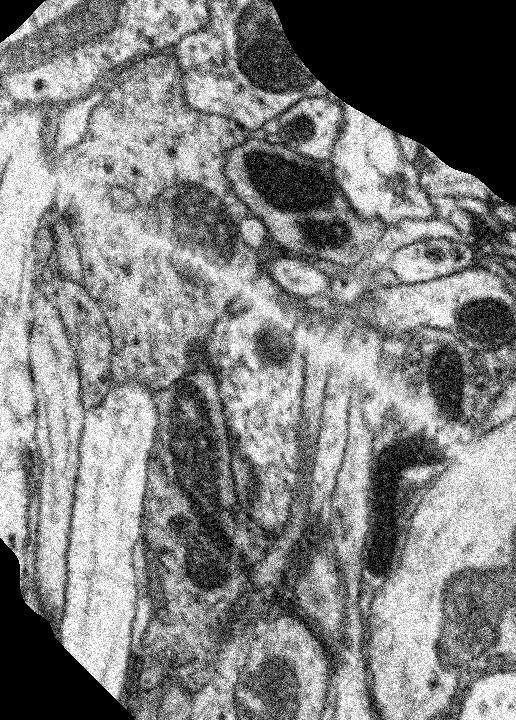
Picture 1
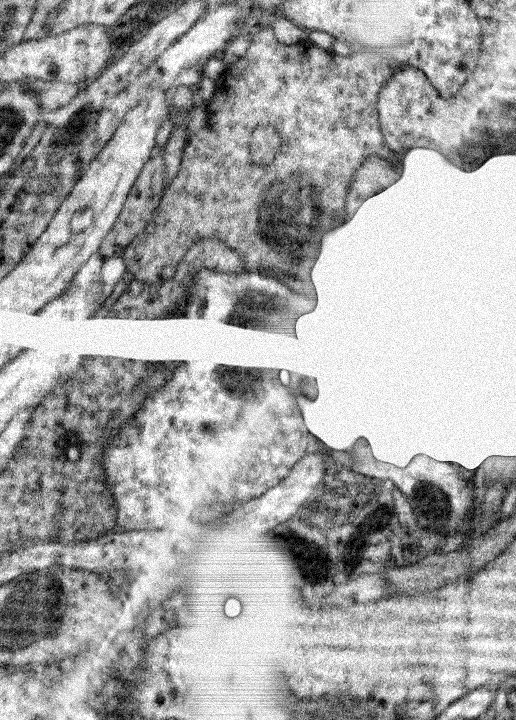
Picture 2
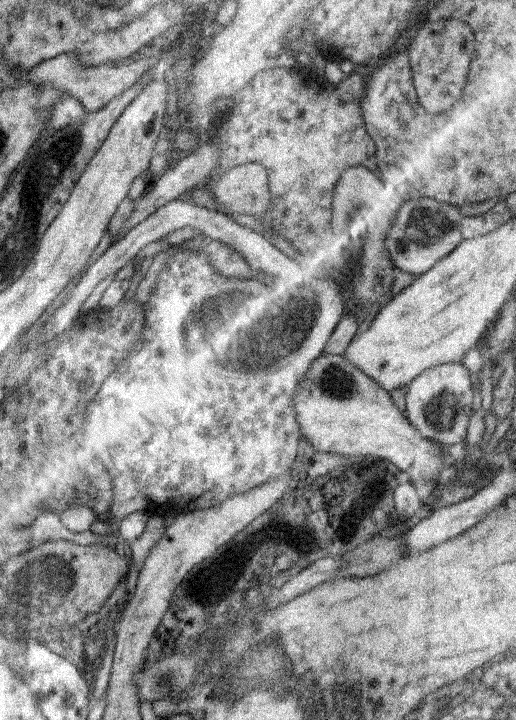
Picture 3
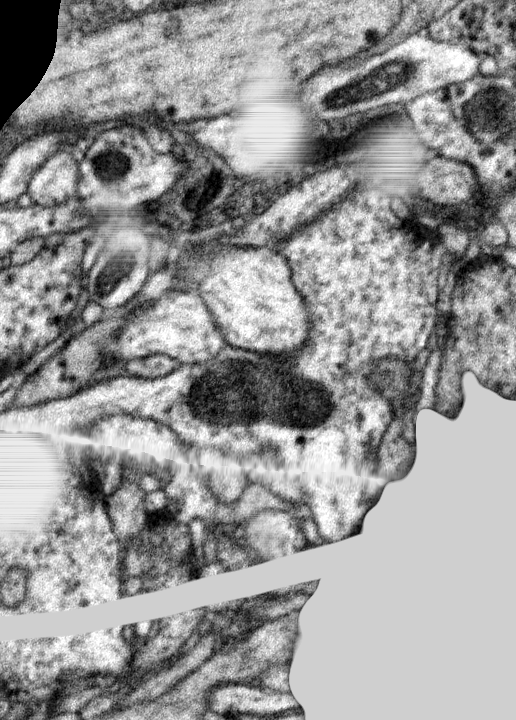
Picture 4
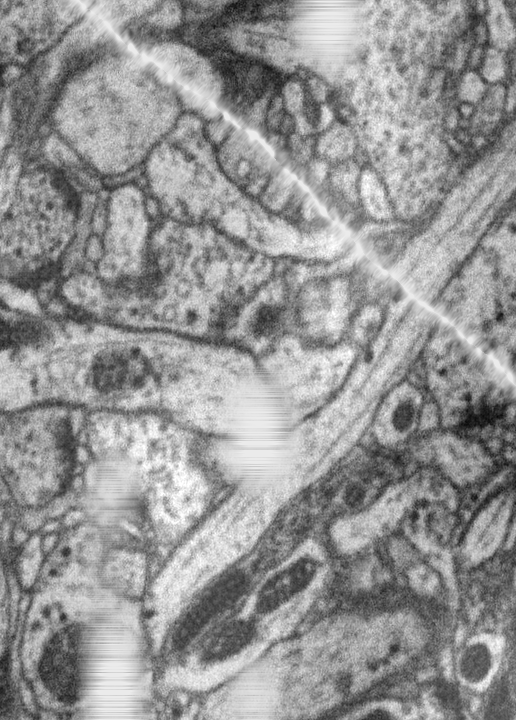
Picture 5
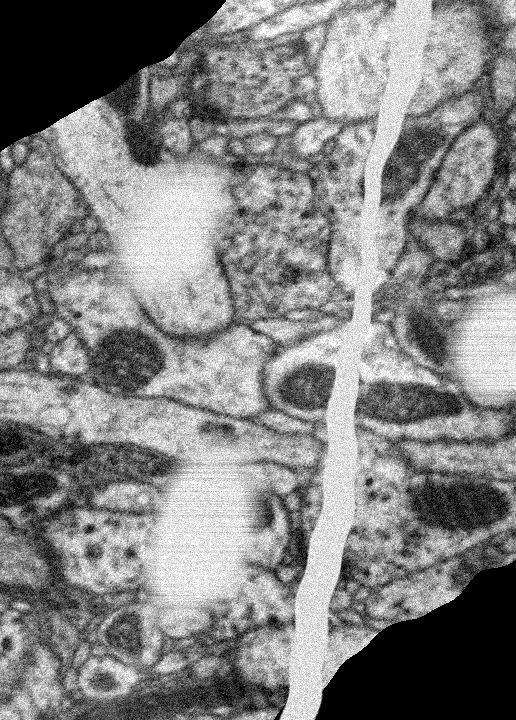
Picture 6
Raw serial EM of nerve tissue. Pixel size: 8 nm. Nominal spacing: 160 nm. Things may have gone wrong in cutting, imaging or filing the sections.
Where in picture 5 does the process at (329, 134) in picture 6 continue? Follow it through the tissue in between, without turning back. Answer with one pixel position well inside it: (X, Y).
(127, 242)

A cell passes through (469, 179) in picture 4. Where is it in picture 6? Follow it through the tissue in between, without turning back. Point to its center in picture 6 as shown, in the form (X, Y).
(5, 354)

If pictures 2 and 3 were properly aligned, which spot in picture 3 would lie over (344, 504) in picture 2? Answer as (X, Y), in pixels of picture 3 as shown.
(349, 481)

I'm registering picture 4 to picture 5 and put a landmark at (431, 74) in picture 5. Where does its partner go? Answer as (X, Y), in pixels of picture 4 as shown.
(15, 571)

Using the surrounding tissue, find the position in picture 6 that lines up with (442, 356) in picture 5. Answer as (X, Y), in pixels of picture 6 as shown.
(375, 505)

